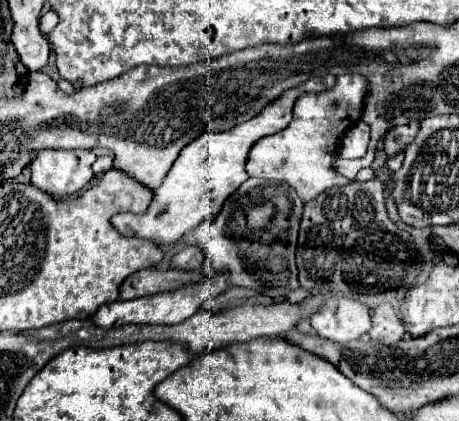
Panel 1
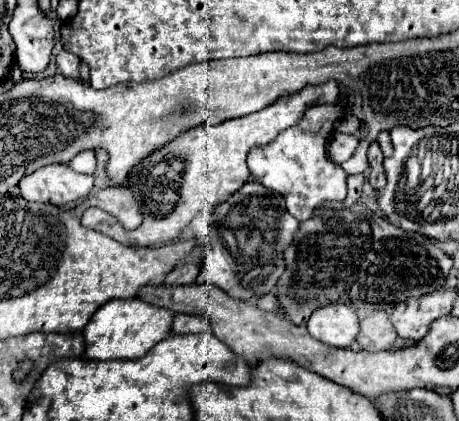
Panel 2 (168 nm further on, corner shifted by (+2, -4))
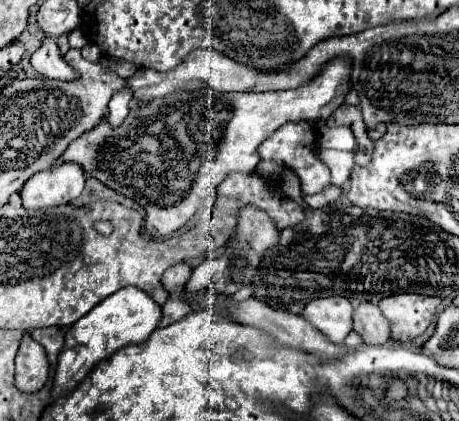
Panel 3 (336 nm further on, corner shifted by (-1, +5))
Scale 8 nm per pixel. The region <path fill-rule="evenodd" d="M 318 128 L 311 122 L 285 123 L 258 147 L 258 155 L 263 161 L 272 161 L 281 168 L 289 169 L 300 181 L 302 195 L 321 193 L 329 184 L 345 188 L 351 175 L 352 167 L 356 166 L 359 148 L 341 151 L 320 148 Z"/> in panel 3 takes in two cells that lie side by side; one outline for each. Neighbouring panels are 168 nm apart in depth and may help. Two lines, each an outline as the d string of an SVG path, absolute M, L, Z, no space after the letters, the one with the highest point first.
M311 122L285 123L259 145L258 155L263 161L272 161L281 168L292 171L300 181L302 195L315 195L331 184L331 170L318 156L318 139L318 128Z
M358 146L351 151L341 151L320 148L319 159L324 161L331 170L331 184L345 188L351 175L352 167L356 166L356 156L359 152Z

